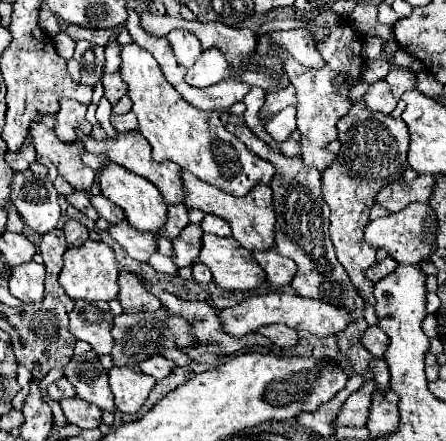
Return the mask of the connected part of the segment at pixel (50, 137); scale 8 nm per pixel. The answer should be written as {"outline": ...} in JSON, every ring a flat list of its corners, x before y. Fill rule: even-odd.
{"outline":[[46,115,42,121,38,123,32,123,32,141,34,141,34,147,36,147,36,153,40,157,48,157,56,167,58,167,58,173,78,191,88,191,92,185,94,185,94,179,96,179,96,173,86,167,80,159,80,153,82,153,82,143,62,143,56,133,54,133,54,123,56,123,56,117,52,115]]}

